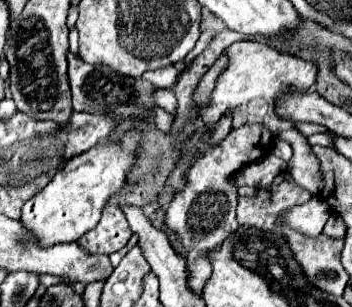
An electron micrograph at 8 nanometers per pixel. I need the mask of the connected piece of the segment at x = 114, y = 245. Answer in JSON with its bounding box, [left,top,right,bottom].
[77,203,133,255]

